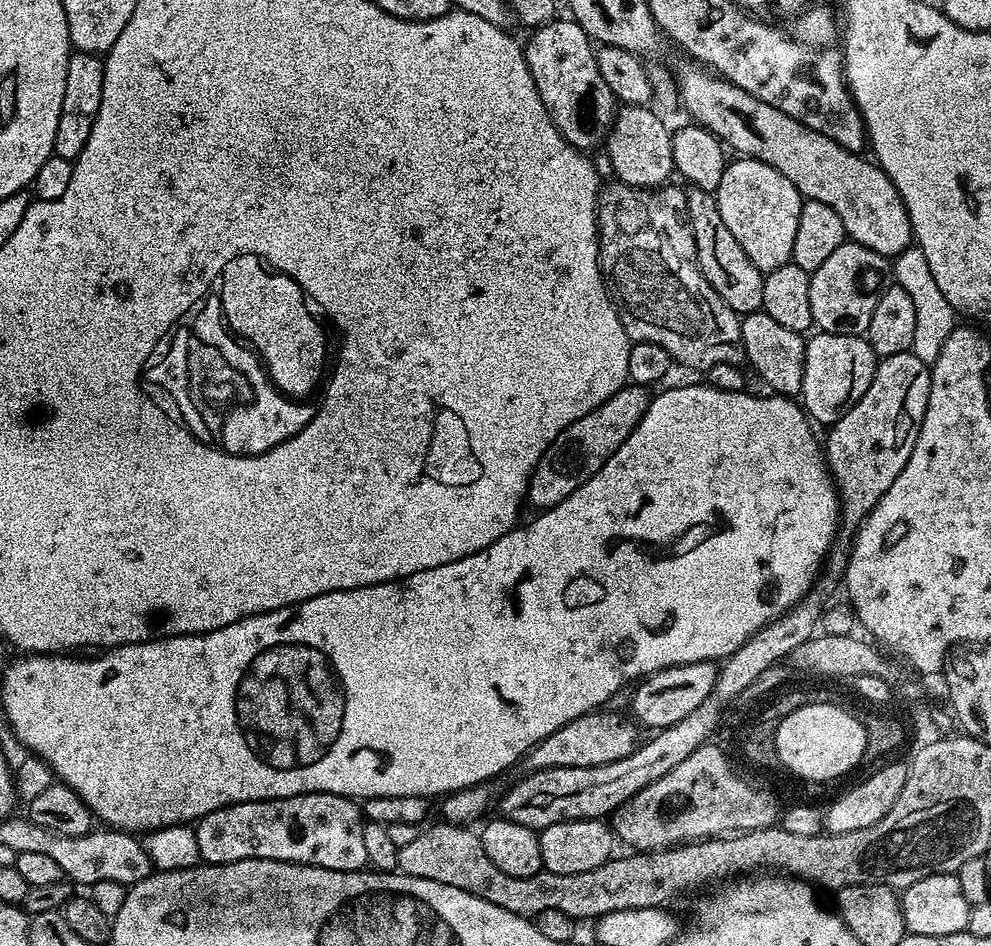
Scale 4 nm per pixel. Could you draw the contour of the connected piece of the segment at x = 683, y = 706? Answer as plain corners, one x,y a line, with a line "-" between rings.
703,660
693,664
679,664
673,668
665,668
663,672
652,673
639,681
640,689
632,696
631,715
641,725
644,723
646,727
652,728
651,730
674,726
693,713
696,707
700,707
703,700
711,694
715,688
717,671
717,665
713,661

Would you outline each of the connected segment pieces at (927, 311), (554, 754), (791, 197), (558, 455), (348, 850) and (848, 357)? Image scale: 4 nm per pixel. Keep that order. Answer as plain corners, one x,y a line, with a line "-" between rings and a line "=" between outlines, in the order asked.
919,246
906,249
895,257
890,268
891,275
895,283
914,302
914,342
912,343
912,353
914,353
922,363
931,366
942,354
942,346
946,346
946,338
958,326
958,314
946,302
946,294
942,294
942,289
938,286
938,281
934,279
934,274
930,270
930,262
926,262
926,254
922,254
=
608,711
588,712
585,716
574,718
570,722
566,722
566,726
554,730
554,734
550,734
542,742
538,742
526,753
522,761
523,771
531,773
550,767
606,766
626,758
637,748
637,725
627,715
625,715
626,717
619,716
616,712
=
736,158
733,164
731,161
725,167
722,183
714,195
722,222
726,222
730,234
738,238
742,250
746,250
754,266
767,274
791,261
802,197
779,170
761,160
=
629,383
627,386
619,388
613,396
606,398
602,406
590,410
582,418
578,418
566,430
558,434
558,438
542,454
538,466
532,472
532,477
528,483
527,503
533,504
536,510
547,510
553,508
558,502
562,502
578,486
582,486
630,438
630,434
642,422
642,418
648,409
650,392
647,387
639,384
=
307,792
277,800
238,802
201,816
195,825
200,859
205,864
233,864
239,860
281,860
311,864
335,872
358,872
368,864
364,826
366,817
355,799
329,792
=
821,331
815,335
804,345
802,407
817,425
831,426
854,407
862,394
866,394
876,373
878,357
864,336
843,336

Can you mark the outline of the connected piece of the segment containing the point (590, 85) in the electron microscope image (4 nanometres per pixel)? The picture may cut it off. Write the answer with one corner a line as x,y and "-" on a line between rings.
571,18
552,19
531,34
523,45
524,57
554,126
578,149
601,147
616,121
618,101
598,68
592,37

